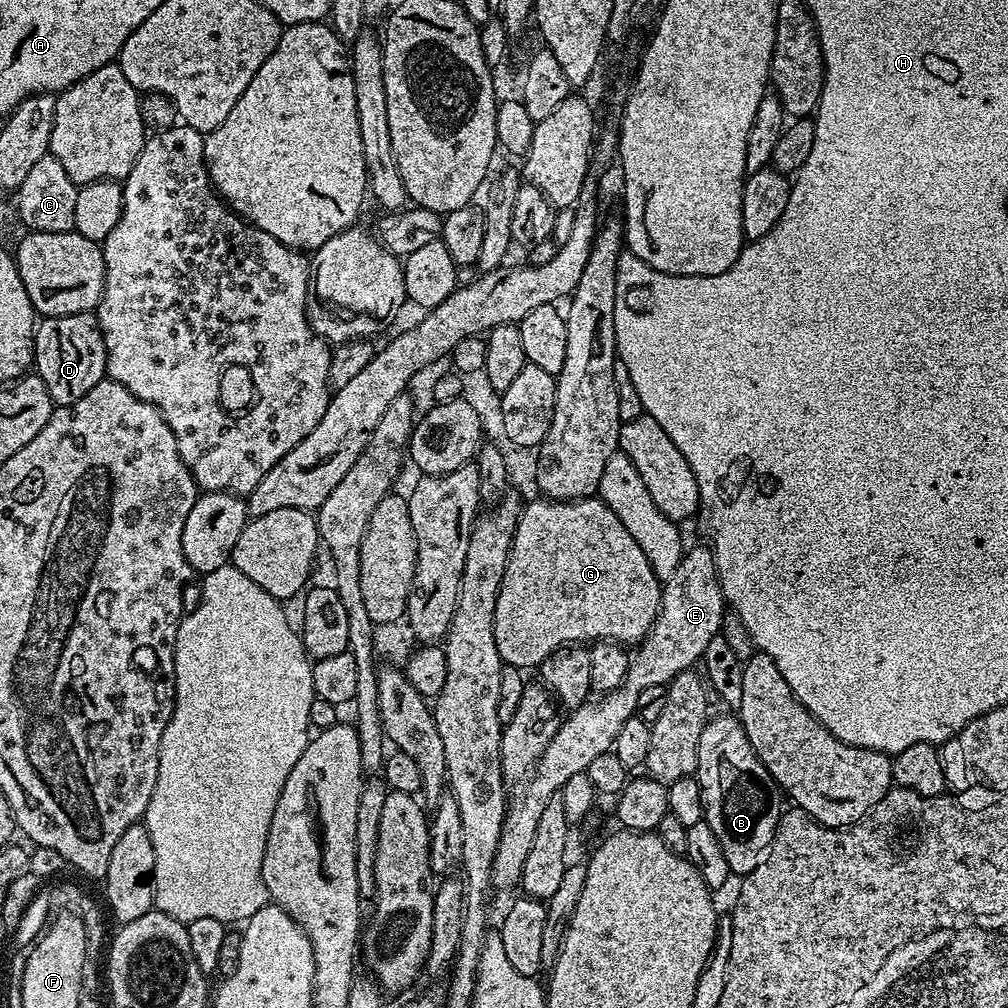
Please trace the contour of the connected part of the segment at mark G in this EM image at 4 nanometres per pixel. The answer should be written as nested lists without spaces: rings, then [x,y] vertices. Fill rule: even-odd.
[[[539,498],[523,505],[518,526],[514,534],[514,542],[510,550],[510,558],[506,562],[506,574],[502,574],[502,582],[498,590],[498,602],[494,606],[494,642],[498,646],[498,654],[504,664],[513,664],[518,669],[529,670],[540,666],[545,658],[564,645],[575,645],[577,642],[595,642],[597,640],[615,640],[625,646],[639,645],[640,641],[648,635],[656,615],[660,609],[660,589],[662,582],[654,574],[646,554],[642,554],[642,546],[634,542],[630,530],[618,522],[618,514],[610,510],[604,501],[599,498],[586,500],[550,500]]]

